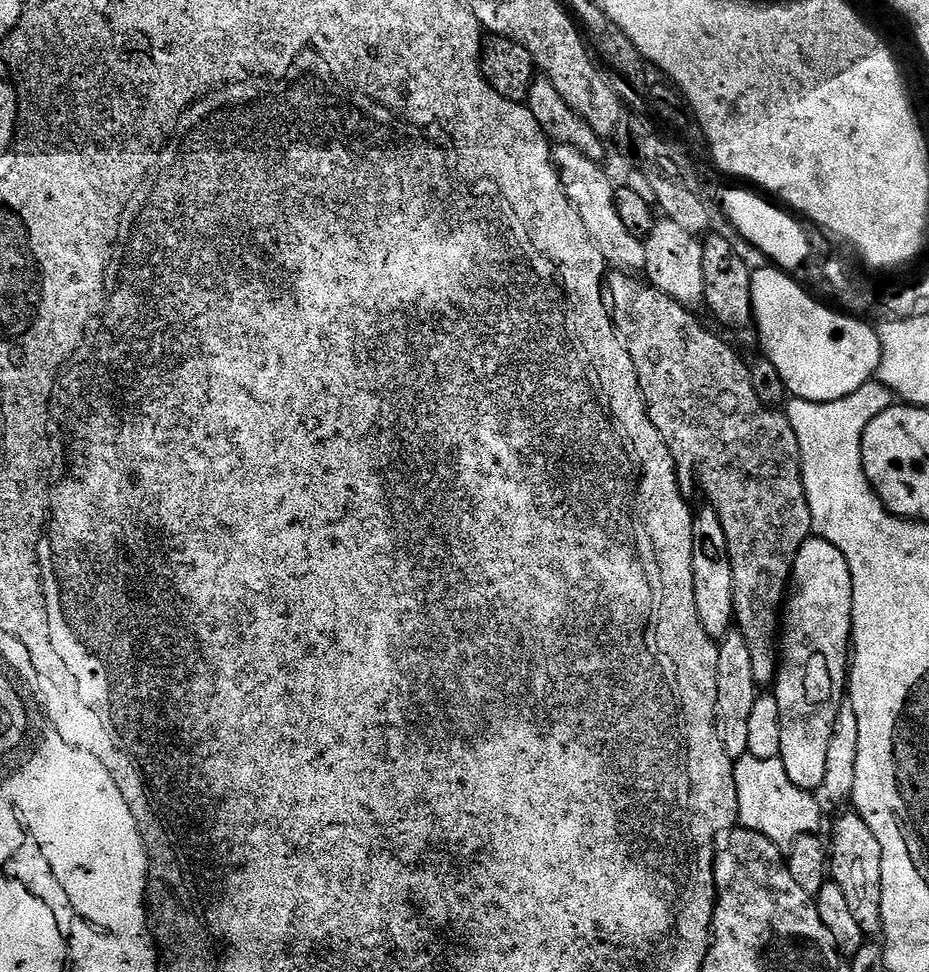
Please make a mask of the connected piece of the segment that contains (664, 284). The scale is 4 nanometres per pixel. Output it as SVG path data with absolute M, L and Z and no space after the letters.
M660 218L644 240L644 249L646 266L642 270L647 283L689 310L699 309L698 306L705 303L706 276L702 274L704 245L700 236L690 234L690 230L682 230L682 226L675 222Z

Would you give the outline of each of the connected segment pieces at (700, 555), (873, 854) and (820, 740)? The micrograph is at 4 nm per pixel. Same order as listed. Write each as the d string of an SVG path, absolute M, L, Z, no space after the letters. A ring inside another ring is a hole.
M704 506L701 508L701 512L697 511L692 518L692 529L694 530L694 606L698 606L698 622L702 622L702 630L706 630L706 634L710 634L712 640L720 642L729 632L733 631L736 619L736 611L734 610L734 566L730 566L730 546L726 542L726 530L722 530L722 522L718 518L718 514L710 507Z
M854 810L836 820L830 840L830 876L835 884L842 886L842 894L850 901L850 911L865 937L876 938L884 931L882 922L882 846L870 831L870 826Z
M809 538L798 550L798 558L792 567L790 591L786 596L786 603L782 609L782 635L780 638L780 671L776 673L774 695L778 702L778 710L782 714L782 750L780 761L786 766L786 774L790 774L790 782L802 790L815 793L823 789L826 778L826 752L830 750L830 738L836 729L836 719L839 718L846 704L846 689L850 675L850 645L852 642L852 579L850 566L846 566L846 558L842 558L842 550L838 546L830 546L830 542L819 538Z

